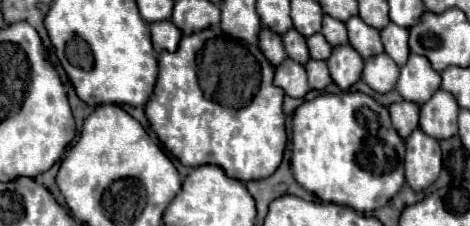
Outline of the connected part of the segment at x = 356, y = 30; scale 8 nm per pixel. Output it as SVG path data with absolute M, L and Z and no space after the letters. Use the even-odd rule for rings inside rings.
M352 16L346 22L348 28L348 40L352 44L352 48L366 60L368 56L376 56L380 52L384 52L382 40L380 40L380 32L368 24L364 24L364 20L360 20L360 16Z

